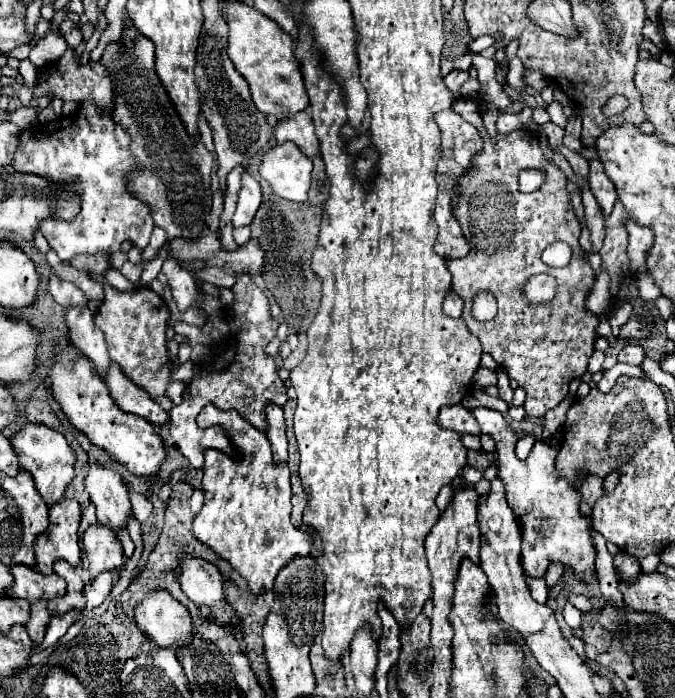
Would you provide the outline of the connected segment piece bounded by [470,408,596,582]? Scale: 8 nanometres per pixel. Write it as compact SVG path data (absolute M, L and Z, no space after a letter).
M472 408L470 414L480 424L484 434L490 434L496 440L496 460L498 476L506 484L508 504L516 512L522 532L524 532L524 570L532 578L542 578L546 568L552 562L560 562L572 568L574 576L580 582L596 580L596 546L594 546L594 528L592 518L580 512L582 494L574 490L568 480L560 478L554 470L556 450L546 442L538 440L526 460L516 456L518 434L512 426L506 424L500 412L490 408Z

